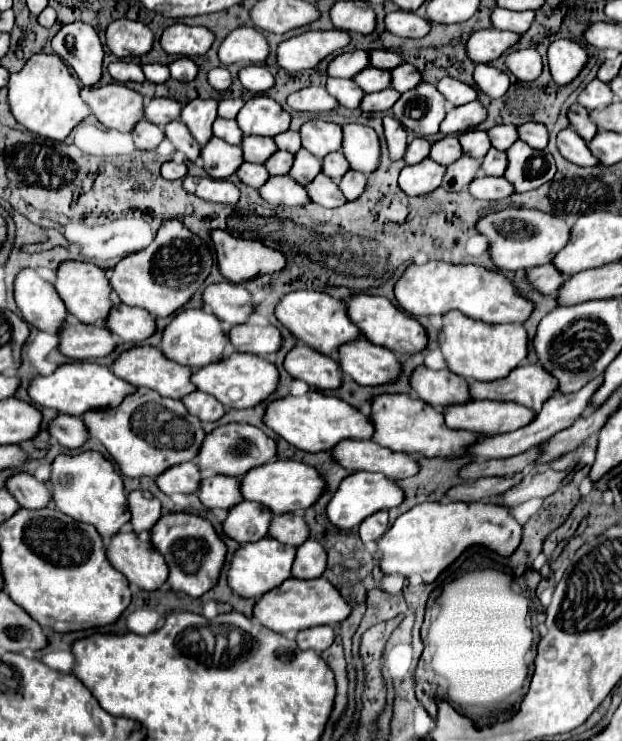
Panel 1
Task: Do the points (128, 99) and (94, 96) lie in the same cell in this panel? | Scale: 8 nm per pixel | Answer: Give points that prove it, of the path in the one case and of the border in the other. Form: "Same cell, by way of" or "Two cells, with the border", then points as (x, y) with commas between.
Same cell, by way of (111, 91)

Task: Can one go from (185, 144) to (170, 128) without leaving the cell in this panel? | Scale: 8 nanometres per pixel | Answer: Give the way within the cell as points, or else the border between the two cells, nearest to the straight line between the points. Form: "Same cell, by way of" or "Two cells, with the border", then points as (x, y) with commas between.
Same cell, by way of (176, 138)

